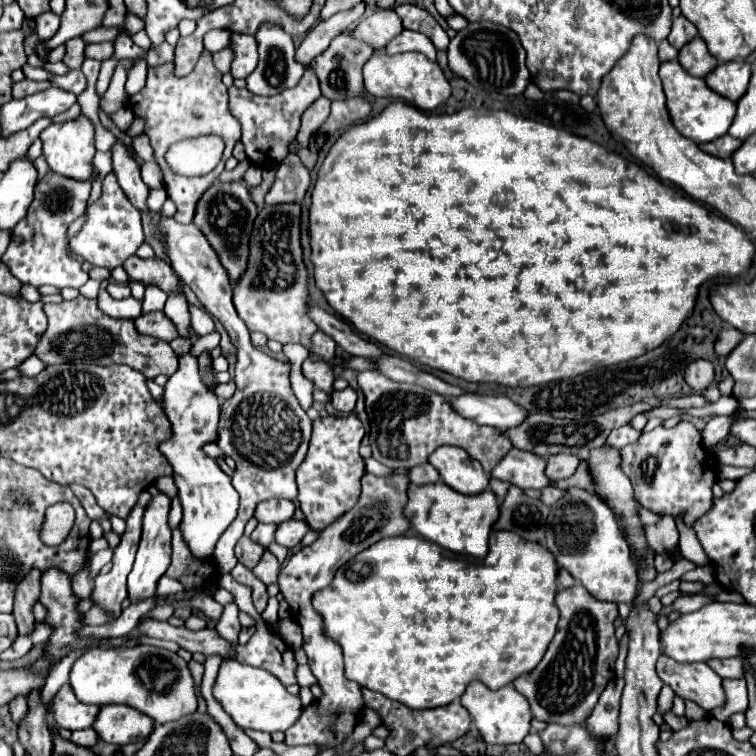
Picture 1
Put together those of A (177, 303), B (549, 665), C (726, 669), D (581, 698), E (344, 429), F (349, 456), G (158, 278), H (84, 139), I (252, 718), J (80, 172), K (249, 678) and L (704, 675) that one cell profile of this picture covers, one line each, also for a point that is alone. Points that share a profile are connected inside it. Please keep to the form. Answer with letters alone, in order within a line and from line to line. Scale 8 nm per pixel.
A
B D
C
E F
G
H J
I K
L

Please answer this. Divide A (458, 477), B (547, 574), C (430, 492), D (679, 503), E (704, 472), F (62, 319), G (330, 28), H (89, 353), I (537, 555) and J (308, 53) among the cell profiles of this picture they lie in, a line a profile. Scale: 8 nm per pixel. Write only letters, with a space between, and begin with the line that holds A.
A
B I
C
D E
F H
G J

